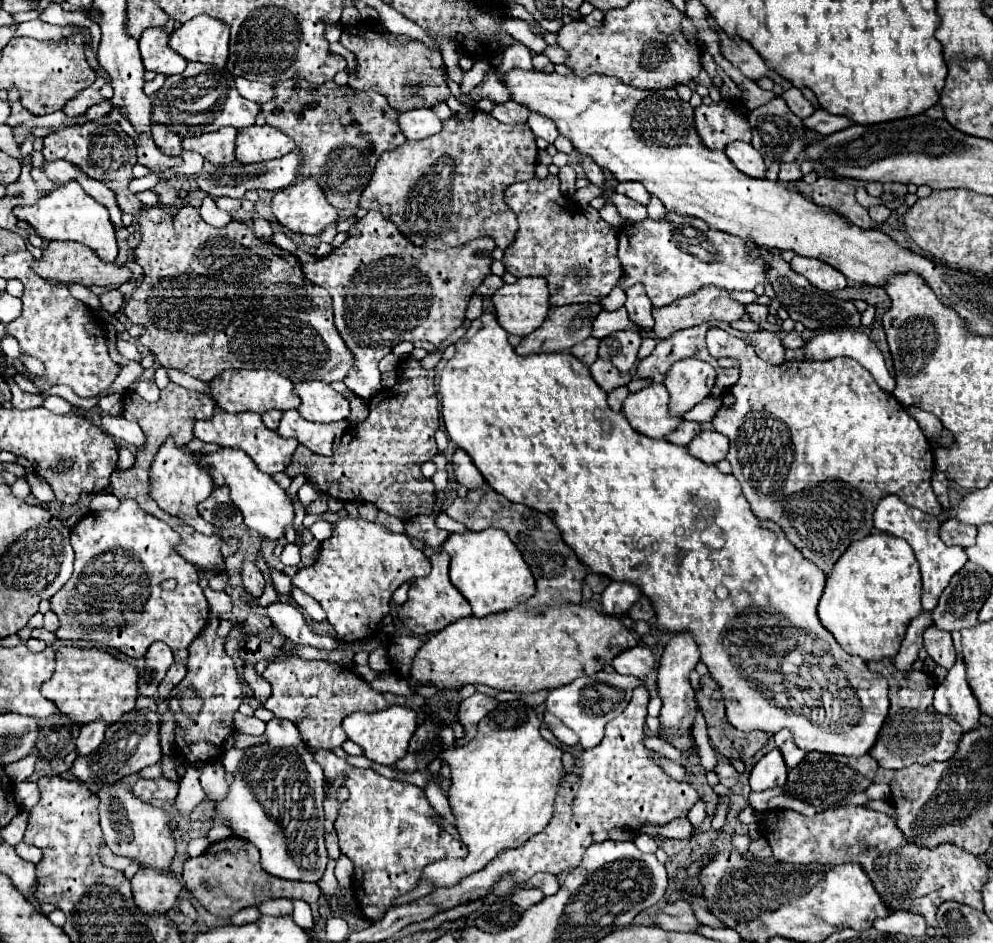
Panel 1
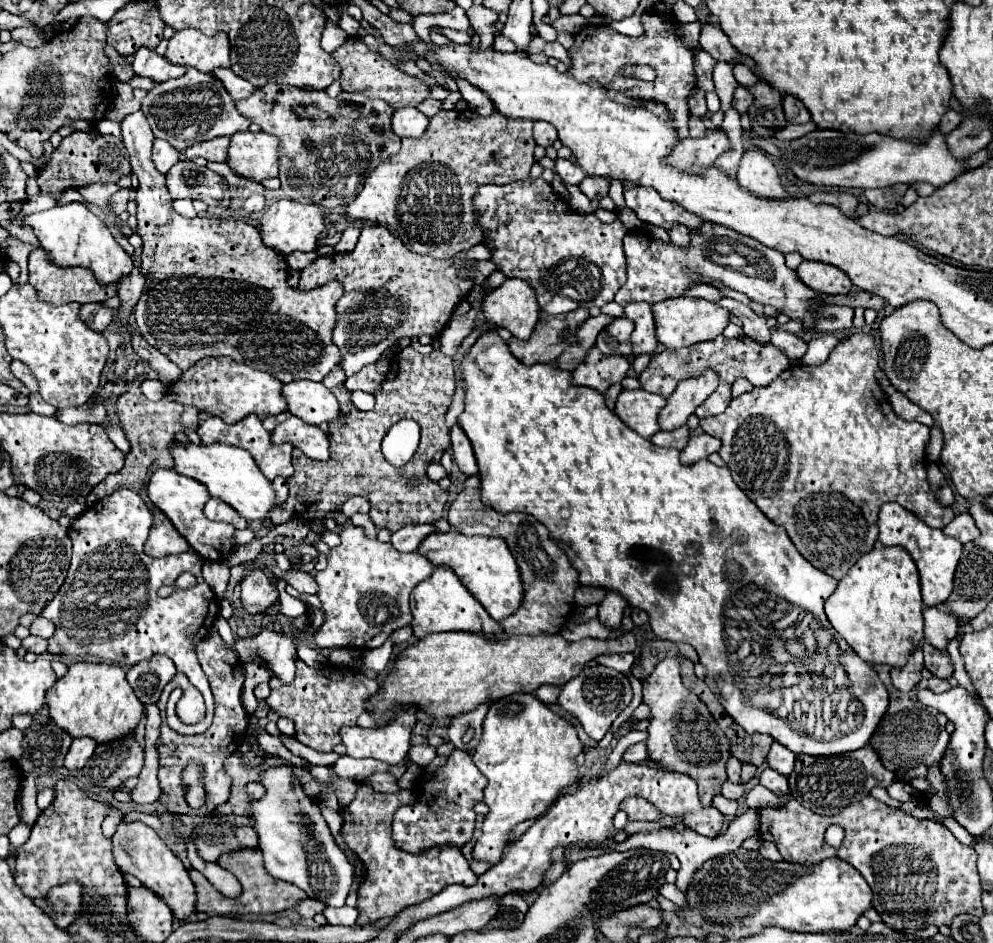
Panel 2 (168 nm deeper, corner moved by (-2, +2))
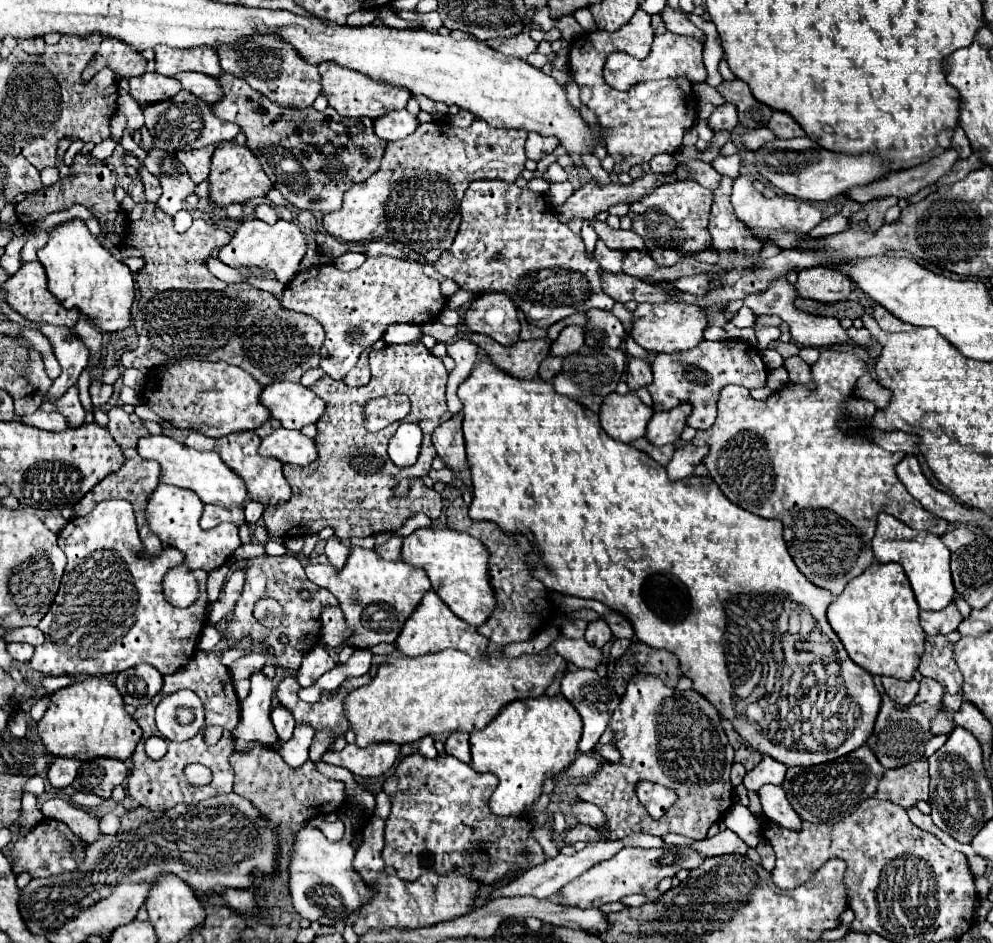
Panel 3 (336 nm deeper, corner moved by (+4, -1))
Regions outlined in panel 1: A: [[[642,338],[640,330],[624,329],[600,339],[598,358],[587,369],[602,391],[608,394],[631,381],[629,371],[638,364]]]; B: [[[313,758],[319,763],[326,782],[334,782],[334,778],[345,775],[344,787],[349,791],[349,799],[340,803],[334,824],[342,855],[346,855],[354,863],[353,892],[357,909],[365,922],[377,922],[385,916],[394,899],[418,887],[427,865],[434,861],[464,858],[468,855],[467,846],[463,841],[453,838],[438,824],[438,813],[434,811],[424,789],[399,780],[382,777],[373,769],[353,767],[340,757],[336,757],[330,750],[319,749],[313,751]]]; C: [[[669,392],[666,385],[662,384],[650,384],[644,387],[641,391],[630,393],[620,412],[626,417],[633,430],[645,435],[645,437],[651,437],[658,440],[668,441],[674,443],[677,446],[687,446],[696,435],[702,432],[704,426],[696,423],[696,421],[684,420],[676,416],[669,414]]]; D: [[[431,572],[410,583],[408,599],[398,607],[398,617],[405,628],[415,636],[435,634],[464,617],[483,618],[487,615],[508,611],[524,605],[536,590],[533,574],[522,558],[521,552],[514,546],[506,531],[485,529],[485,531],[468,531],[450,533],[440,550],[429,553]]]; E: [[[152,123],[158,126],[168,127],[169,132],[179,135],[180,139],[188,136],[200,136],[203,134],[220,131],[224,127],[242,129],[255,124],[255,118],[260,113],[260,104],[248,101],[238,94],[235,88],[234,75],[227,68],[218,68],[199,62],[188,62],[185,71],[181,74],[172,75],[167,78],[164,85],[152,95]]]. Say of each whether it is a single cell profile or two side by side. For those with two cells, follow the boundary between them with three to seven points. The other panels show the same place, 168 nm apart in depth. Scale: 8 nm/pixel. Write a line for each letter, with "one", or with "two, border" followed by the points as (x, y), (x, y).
A: two, border (598, 358), (604, 358), (620, 370), (628, 372)
B: one
C: two, border (682, 419), (673, 430), (664, 439)
D: two, border (440, 550), (446, 552), (449, 557), (450, 582), (464, 596), (471, 607), (473, 615)
E: one

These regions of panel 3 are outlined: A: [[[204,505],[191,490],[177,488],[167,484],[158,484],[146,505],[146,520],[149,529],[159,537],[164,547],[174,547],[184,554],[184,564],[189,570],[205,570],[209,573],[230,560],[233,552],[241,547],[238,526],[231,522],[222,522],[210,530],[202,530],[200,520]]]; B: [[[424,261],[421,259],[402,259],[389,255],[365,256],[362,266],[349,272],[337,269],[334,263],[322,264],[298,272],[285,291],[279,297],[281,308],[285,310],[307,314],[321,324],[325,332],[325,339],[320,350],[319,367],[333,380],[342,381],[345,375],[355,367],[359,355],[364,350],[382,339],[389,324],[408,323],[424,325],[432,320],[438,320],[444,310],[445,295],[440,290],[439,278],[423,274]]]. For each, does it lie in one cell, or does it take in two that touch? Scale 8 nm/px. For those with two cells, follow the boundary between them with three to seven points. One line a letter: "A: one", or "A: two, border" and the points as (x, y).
A: one
B: one

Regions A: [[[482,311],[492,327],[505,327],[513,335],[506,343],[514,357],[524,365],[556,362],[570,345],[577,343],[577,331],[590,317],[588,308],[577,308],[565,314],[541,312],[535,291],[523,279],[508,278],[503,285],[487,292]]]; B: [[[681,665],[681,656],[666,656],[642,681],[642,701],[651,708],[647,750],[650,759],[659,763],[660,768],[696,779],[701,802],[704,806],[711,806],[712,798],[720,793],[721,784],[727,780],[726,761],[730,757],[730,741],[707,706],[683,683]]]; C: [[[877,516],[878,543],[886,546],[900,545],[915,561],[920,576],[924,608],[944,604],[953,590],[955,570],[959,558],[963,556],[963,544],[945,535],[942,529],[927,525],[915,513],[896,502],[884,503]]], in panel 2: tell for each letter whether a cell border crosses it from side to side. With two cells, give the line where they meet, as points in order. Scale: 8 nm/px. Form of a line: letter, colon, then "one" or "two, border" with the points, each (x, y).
A: two, border (542, 313), (529, 337), (519, 339), (513, 336)
B: one
C: one

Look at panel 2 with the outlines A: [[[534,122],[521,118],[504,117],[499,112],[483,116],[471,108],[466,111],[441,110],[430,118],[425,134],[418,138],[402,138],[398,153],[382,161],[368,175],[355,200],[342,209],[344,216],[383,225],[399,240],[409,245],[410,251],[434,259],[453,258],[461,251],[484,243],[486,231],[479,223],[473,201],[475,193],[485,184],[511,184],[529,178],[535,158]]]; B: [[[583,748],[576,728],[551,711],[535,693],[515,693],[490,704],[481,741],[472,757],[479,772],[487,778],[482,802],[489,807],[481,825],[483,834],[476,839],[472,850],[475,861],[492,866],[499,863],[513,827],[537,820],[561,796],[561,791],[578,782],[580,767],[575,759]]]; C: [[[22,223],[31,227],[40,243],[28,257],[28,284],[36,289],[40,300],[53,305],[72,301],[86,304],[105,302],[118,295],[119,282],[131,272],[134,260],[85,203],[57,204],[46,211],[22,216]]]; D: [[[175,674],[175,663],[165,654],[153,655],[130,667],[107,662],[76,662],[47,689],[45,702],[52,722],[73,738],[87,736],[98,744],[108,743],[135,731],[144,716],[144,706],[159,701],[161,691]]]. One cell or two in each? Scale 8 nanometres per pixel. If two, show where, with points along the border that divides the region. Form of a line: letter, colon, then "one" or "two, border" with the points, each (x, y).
A: one
B: one
C: two, border (40, 245), (57, 264), (79, 264), (82, 267), (87, 267), (100, 283), (118, 282)
D: two, border (127, 667), (125, 670), (126, 681), (144, 705)

